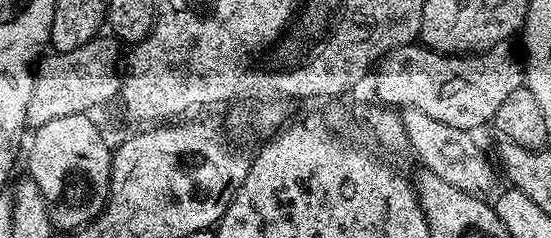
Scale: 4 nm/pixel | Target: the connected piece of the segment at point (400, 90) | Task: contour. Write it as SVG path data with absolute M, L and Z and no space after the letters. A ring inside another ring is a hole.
M500 42L479 52L445 54L442 50L431 50L423 44L399 46L381 58L374 67L370 82L376 85L375 101L393 108L418 108L420 112L426 112L426 116L442 120L442 124L450 124L450 128L476 132L479 126L487 122L489 125L495 119L498 107L509 98L510 92L518 92L518 88L525 85L521 55L517 51L515 54L510 47L508 42Z

